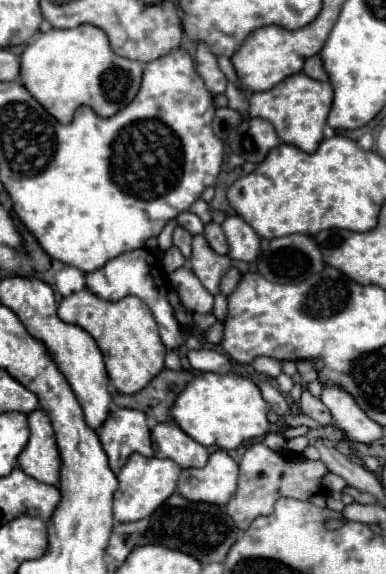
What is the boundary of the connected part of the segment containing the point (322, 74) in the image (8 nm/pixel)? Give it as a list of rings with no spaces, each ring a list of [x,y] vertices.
[[[318,55],[314,57],[308,57],[306,63],[304,63],[304,73],[312,79],[318,79],[318,81],[328,81],[328,73],[324,71],[322,67],[322,59]]]

